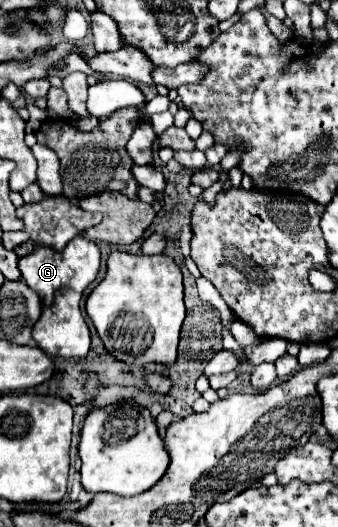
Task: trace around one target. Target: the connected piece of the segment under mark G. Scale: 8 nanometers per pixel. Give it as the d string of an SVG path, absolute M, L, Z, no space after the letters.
M72 238L62 252L52 252L50 248L38 246L32 254L20 258L20 274L22 280L40 296L42 314L34 324L32 338L38 348L42 348L48 356L62 358L84 358L90 348L90 330L80 312L82 292L92 284L100 270L100 248L84 238Z

